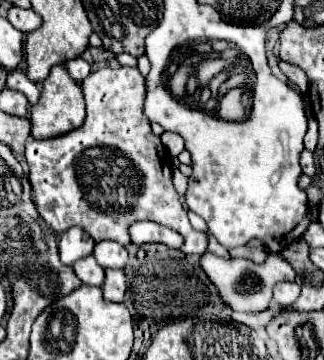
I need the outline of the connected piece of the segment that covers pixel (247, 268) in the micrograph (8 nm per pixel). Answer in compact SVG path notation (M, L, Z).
M203 253L201 257L201 267L217 287L221 299L233 309L233 311L247 311L247 313L257 313L267 309L271 303L271 289L277 281L295 281L297 273L295 269L279 255L271 253L263 265L255 265L247 259L221 259L211 253Z

